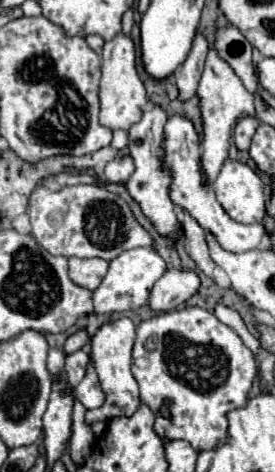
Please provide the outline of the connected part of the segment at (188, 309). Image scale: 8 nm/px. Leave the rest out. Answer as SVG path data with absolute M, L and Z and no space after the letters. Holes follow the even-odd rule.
M185 306L183 310L163 312L139 324L131 370L141 390L141 402L157 414L155 432L165 440L187 440L197 452L203 452L215 450L227 442L227 414L247 404L249 390L257 376L257 360L255 354L237 336L237 332L219 322L213 312L197 306ZM165 400L171 402L169 418L161 416L161 406Z

